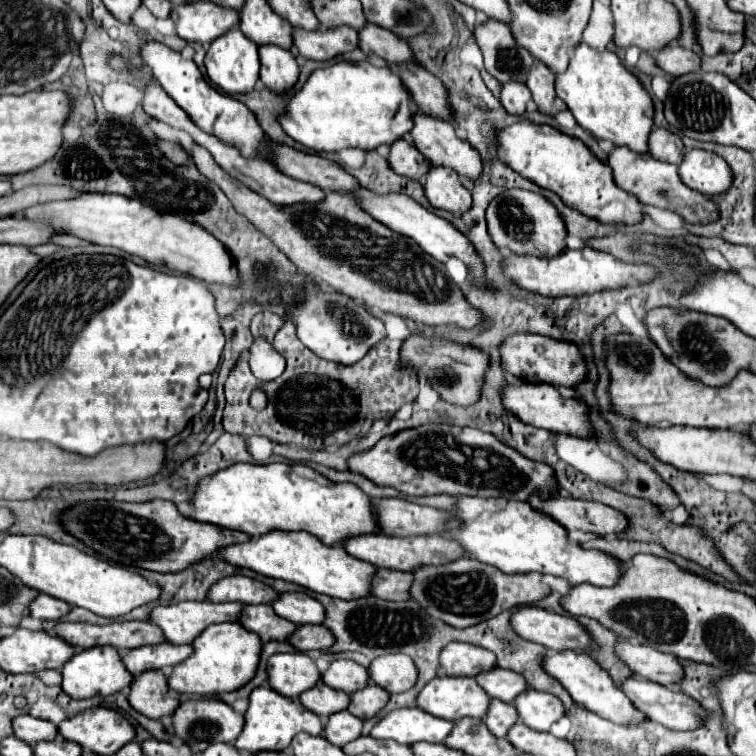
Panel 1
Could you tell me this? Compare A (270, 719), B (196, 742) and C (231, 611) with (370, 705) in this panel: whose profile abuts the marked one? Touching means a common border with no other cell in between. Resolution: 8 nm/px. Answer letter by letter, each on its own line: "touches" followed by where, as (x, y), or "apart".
A: apart
B: apart
C: apart

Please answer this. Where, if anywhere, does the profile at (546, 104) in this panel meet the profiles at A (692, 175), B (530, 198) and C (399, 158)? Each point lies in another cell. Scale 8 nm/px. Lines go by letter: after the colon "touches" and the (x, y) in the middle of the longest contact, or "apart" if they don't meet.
A: apart
B: apart
C: apart

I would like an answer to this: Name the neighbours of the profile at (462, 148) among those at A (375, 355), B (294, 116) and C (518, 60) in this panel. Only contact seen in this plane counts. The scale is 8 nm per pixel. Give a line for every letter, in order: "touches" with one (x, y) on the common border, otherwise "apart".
A: apart
B: touches (412, 120)
C: apart

